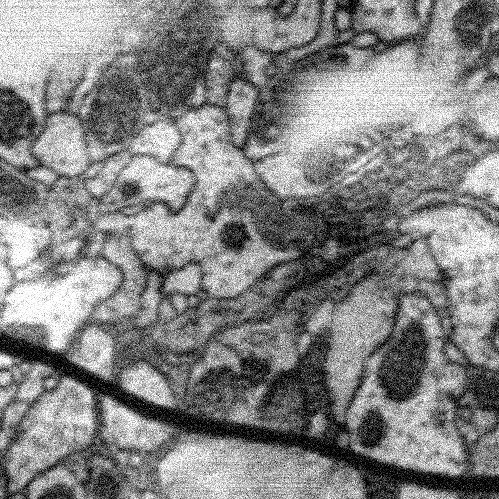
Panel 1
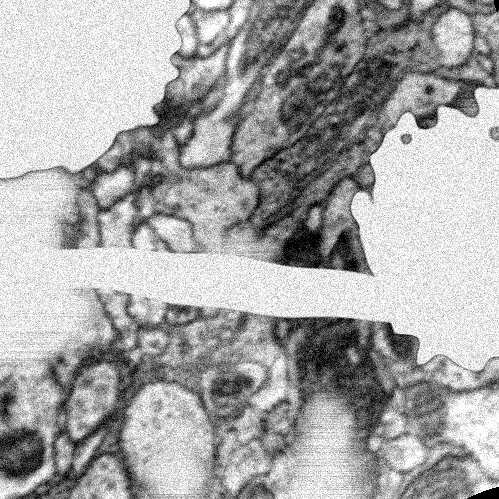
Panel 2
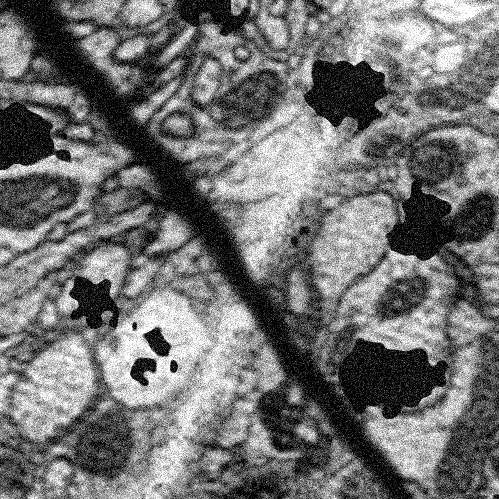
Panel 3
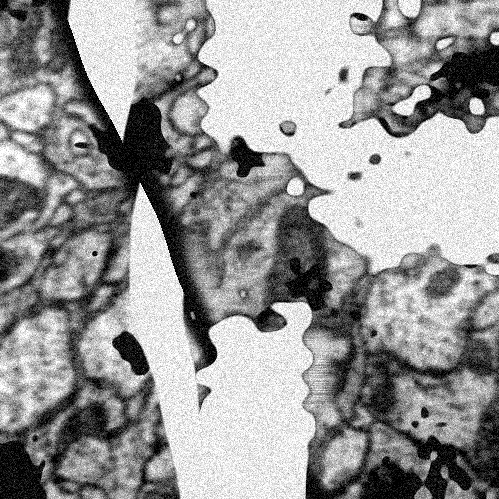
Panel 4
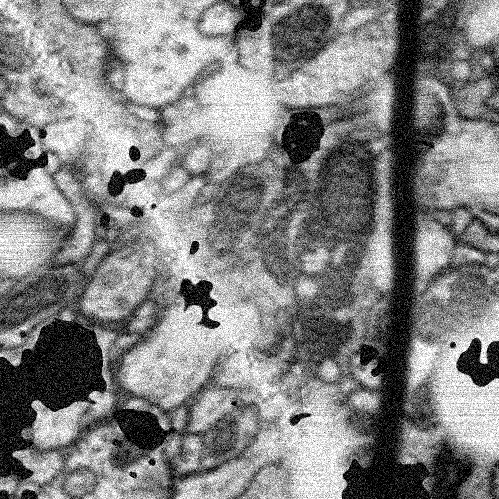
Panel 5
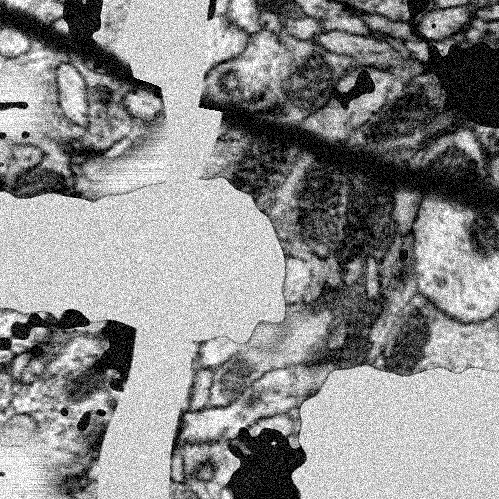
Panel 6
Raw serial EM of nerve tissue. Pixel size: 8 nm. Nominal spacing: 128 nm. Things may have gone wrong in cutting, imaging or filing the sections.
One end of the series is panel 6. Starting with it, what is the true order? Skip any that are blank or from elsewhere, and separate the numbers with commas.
6, 5, 4, 3, 2, 1

